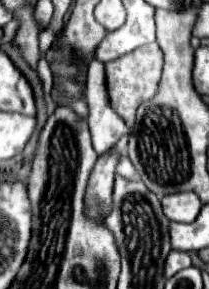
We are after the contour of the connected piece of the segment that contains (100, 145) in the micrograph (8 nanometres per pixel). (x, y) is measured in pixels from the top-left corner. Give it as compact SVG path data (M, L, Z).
M91 59L89 71L87 71L87 89L85 97L89 103L89 131L93 139L93 149L97 153L109 151L121 135L125 135L129 129L125 121L113 111L107 83L105 83L105 65L99 59Z

